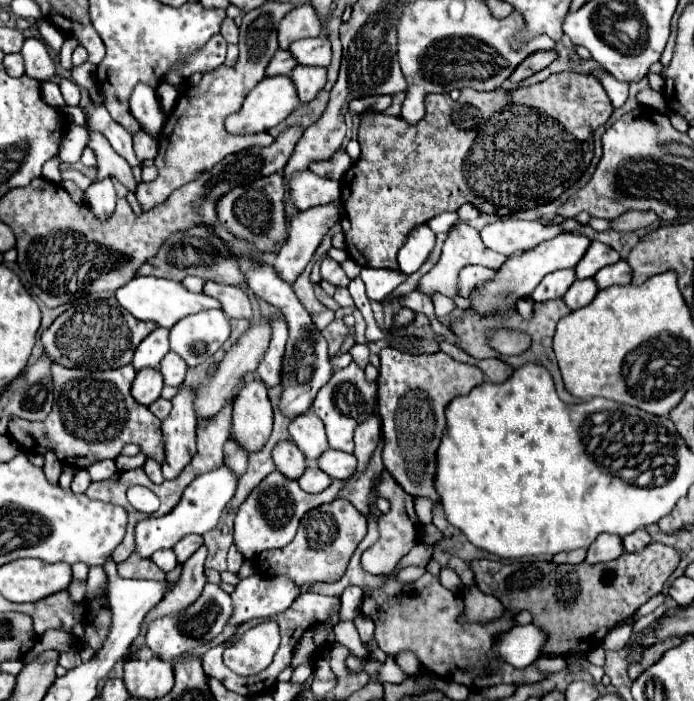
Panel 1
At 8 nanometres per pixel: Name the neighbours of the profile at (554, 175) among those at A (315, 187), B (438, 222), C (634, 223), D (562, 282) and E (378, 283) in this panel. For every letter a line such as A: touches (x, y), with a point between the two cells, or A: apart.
A: touches (340, 191)
B: touches (440, 214)
C: apart
D: apart
E: touches (379, 268)

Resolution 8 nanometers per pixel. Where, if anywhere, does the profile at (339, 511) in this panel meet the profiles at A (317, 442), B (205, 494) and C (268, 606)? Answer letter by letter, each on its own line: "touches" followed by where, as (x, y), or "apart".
A: apart
B: apart
C: touches (279, 575)

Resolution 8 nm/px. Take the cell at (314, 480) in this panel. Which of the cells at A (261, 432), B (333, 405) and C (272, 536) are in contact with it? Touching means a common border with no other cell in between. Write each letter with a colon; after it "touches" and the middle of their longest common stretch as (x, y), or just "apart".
A: apart
B: apart
C: touches (312, 492)

